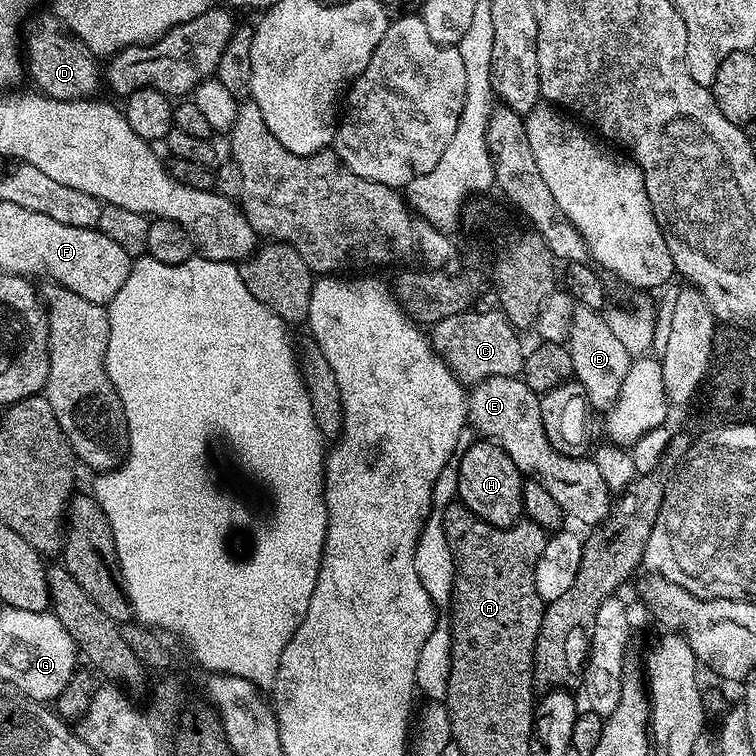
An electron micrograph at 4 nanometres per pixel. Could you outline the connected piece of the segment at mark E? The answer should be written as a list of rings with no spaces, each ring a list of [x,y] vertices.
[[[495,376],[477,382],[471,387],[468,394],[468,419],[469,425],[474,426],[476,433],[483,439],[491,440],[506,450],[511,461],[518,466],[523,475],[537,479],[542,486],[545,486],[554,497],[554,502],[562,507],[564,514],[572,519],[586,525],[586,528],[593,528],[600,524],[611,511],[612,493],[607,488],[598,466],[588,456],[563,455],[553,449],[550,440],[546,438],[545,427],[542,425],[542,412],[539,393],[530,390],[524,380],[515,376]]]

